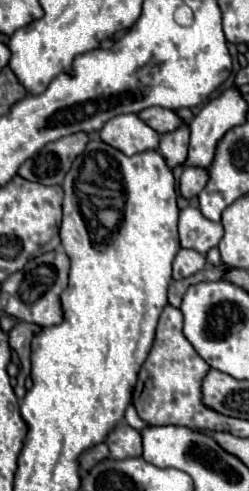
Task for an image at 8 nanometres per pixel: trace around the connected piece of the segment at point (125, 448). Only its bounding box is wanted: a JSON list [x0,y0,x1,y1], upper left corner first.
[106,422,142,460]

